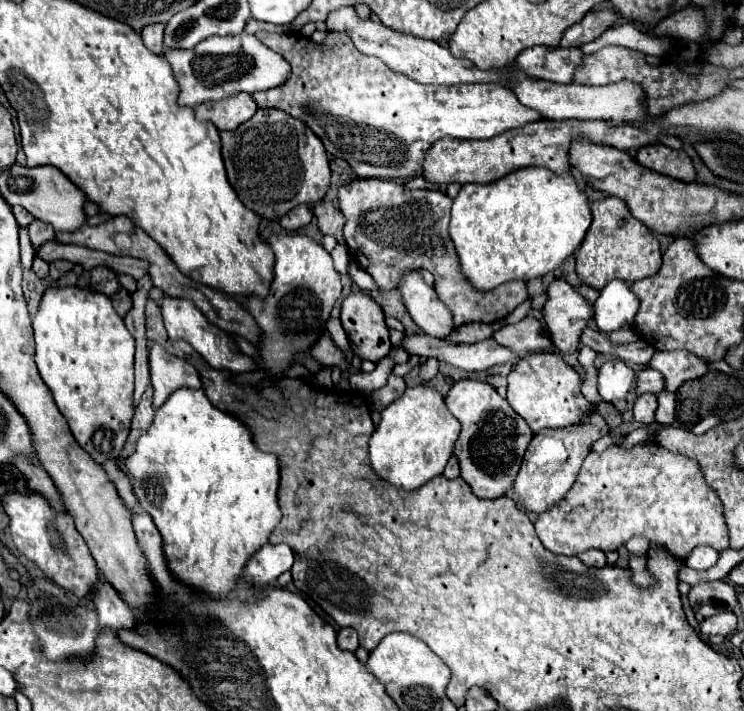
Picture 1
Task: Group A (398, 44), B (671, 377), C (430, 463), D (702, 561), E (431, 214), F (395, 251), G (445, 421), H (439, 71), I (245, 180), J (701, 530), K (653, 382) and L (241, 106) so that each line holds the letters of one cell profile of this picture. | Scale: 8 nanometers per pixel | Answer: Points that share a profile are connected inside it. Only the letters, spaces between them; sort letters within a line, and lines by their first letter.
A H
B
C G
D
E F
I
J
K
L

